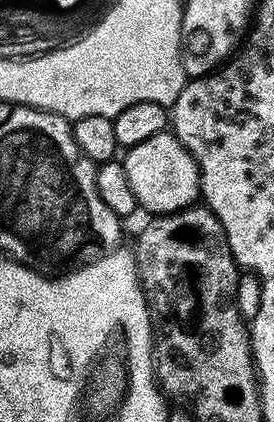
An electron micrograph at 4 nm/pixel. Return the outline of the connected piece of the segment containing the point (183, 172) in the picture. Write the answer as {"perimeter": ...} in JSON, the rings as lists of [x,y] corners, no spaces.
{"perimeter":[[[167,130],[140,142],[140,146],[125,149],[120,162],[124,166],[124,174],[128,176],[128,186],[132,186],[132,194],[138,199],[139,209],[147,208],[150,214],[180,212],[189,208],[199,199],[198,163],[190,156],[190,151]]]}

